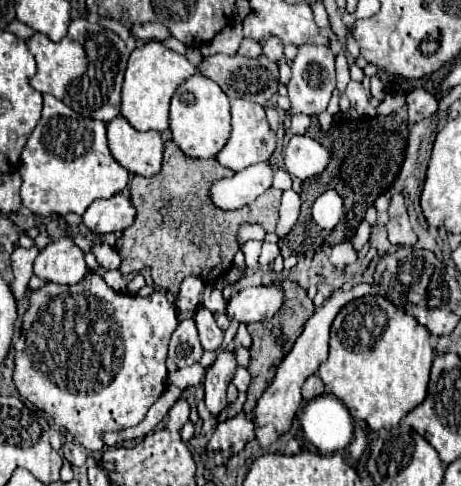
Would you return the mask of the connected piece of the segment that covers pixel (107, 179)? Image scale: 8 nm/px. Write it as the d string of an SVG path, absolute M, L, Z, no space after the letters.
M43 94L43 114L21 152L19 174L23 178L21 184L23 206L39 216L53 216L53 214L61 216L67 212L83 214L93 200L109 198L121 192L129 180L129 172L111 156L107 148L105 122L79 116L77 112L73 112L69 106L65 106L61 100L57 100L51 94Z

